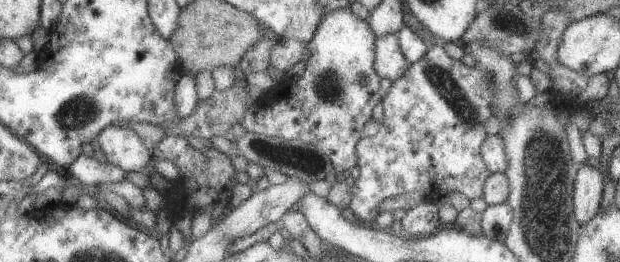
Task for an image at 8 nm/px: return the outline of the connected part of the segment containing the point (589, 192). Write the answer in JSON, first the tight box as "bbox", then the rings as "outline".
{"bbox":[573,163,602,225],"outline":[[[582,163],[573,180],[573,213],[580,225],[586,224],[596,213],[601,199],[602,175],[598,168]]]}

